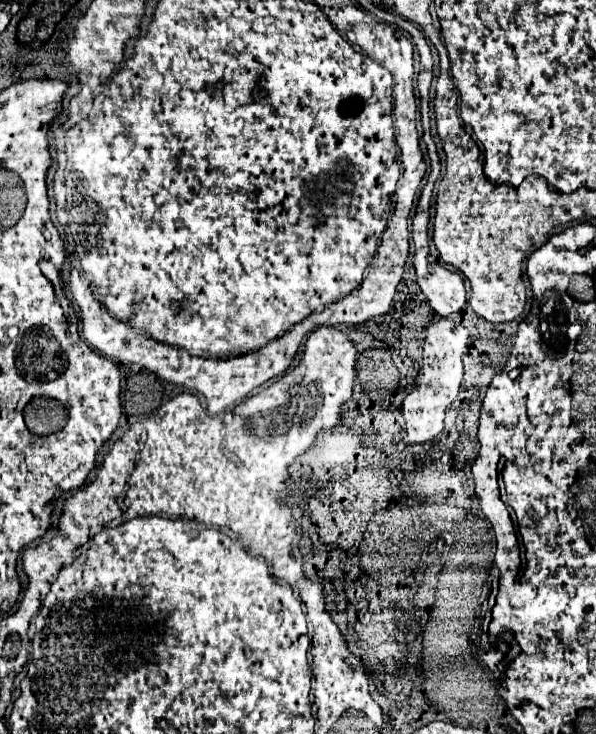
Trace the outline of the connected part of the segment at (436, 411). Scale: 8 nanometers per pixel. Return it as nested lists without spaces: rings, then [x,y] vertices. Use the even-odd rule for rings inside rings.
[[[448,319],[436,321],[428,327],[424,339],[424,365],[422,365],[422,381],[408,393],[402,405],[402,413],[406,417],[406,437],[398,443],[398,451],[404,451],[408,445],[426,443],[434,439],[444,429],[444,413],[450,403],[456,399],[460,391],[460,383],[464,377],[462,353],[468,347],[468,331],[462,325],[454,325]]]

